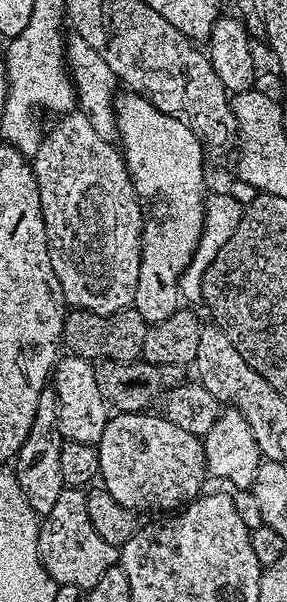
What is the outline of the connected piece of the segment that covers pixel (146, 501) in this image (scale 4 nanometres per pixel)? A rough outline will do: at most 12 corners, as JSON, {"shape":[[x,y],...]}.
{"shape":[[113,413],[101,485],[138,514],[203,491],[203,441],[158,414]]}

